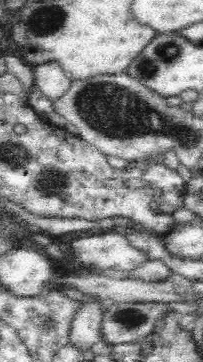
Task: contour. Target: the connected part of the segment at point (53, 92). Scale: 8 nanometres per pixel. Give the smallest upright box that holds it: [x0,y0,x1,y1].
[32,62,71,103]

